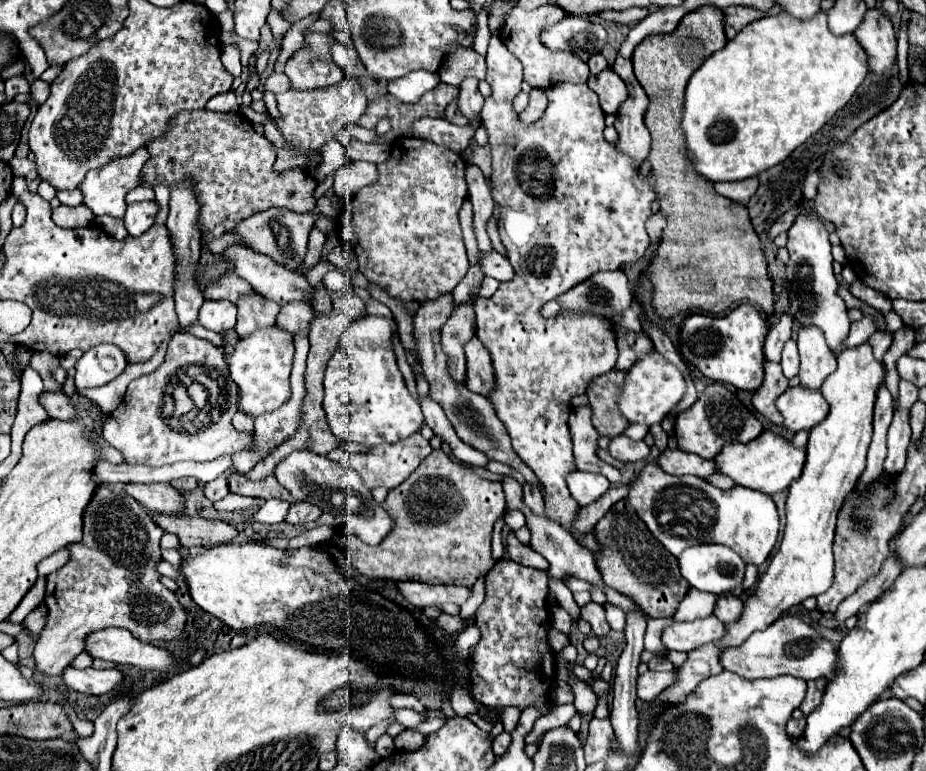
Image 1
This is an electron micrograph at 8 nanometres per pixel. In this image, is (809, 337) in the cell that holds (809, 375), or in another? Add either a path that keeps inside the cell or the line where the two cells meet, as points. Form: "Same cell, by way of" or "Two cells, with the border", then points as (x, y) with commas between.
Same cell, by way of (810, 375)

